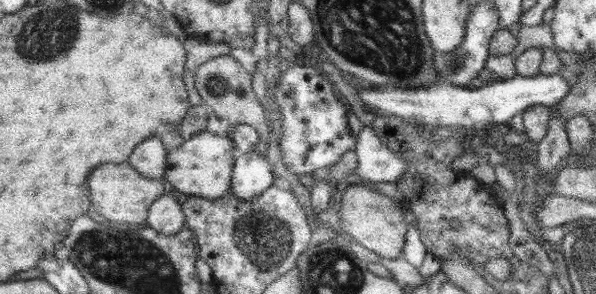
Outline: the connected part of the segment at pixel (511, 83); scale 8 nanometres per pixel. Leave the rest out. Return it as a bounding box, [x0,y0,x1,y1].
[357,74,571,132]

